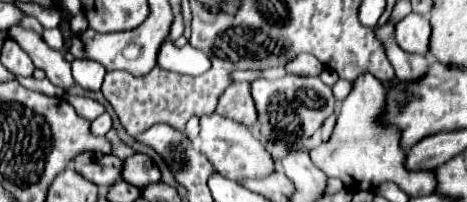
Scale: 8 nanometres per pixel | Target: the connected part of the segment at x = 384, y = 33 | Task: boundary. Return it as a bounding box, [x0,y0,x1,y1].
[377,23,429,83]

